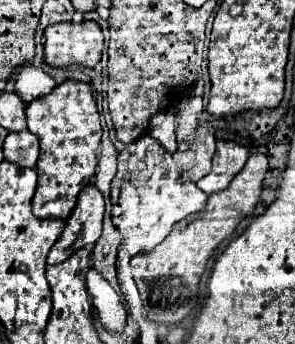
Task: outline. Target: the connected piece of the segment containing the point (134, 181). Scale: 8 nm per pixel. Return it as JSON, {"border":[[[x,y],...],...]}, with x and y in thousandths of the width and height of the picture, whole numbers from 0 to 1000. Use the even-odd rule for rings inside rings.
{"border":[[[481,395],[454,419],[454,442],[434,459],[427,506],[414,517],[400,593],[380,610],[380,645],[414,680],[414,709],[441,709],[441,733],[454,721],[454,738],[508,733],[529,709],[542,709],[583,657],[610,640],[624,640],[644,622],[664,622],[698,593],[698,564],[644,523],[617,517],[597,494],[597,477],[576,448],[536,419],[536,407],[508,395]]]}

